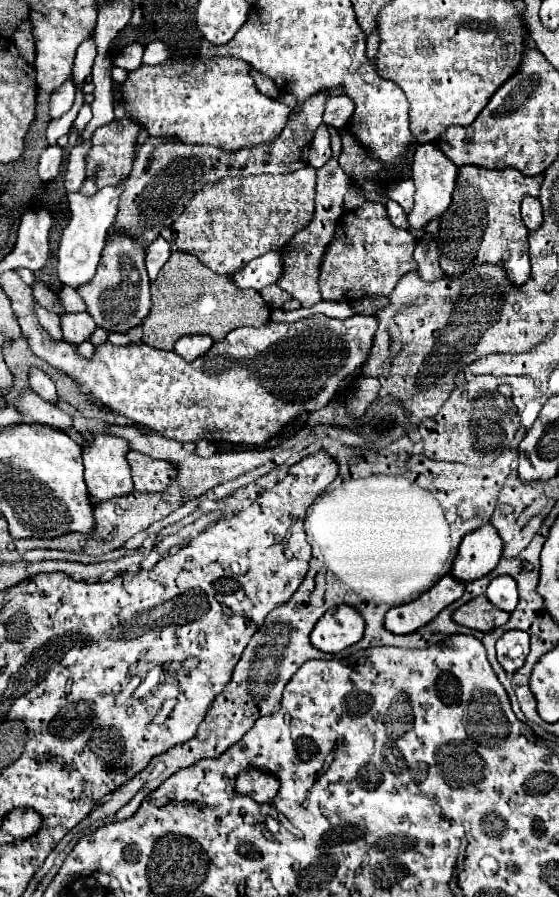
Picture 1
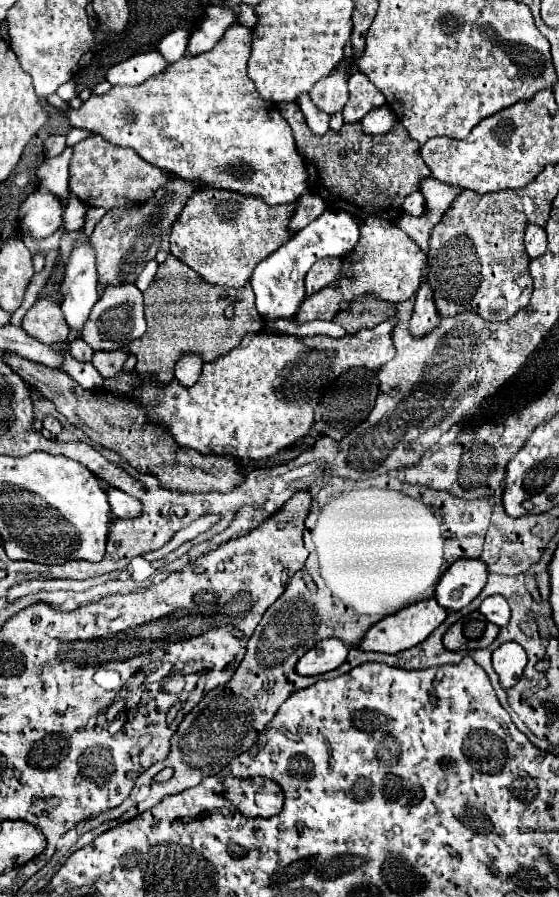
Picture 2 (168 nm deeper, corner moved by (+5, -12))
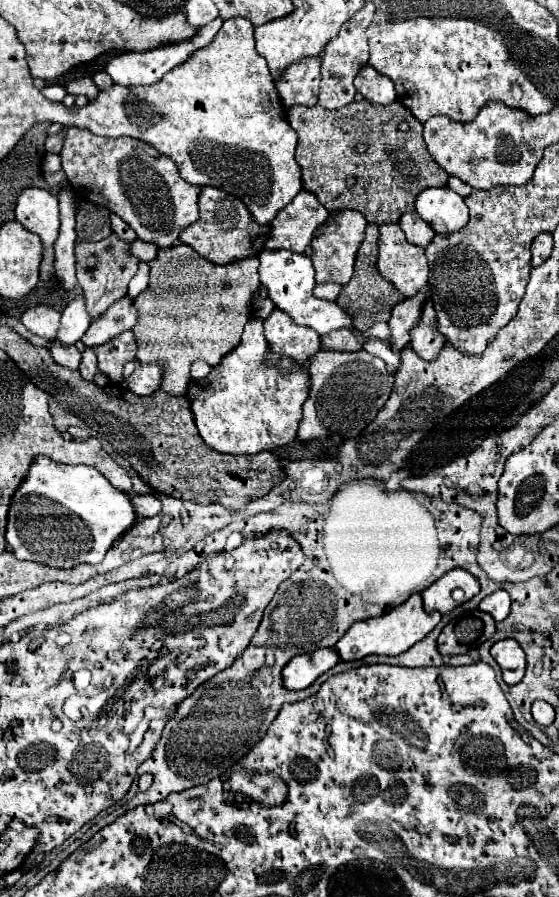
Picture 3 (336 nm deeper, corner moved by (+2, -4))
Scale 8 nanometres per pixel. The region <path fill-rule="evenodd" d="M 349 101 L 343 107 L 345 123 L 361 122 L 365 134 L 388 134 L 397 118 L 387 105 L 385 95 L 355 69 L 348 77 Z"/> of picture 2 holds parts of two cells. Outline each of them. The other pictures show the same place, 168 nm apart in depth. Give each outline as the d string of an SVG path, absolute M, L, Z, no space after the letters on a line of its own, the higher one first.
M359 69L349 74L348 90L349 101L342 110L345 123L360 122L371 110L387 105L385 95Z
M386 105L371 110L360 122L365 134L380 136L388 134L389 130L392 130L393 126L396 125L396 121L395 114Z

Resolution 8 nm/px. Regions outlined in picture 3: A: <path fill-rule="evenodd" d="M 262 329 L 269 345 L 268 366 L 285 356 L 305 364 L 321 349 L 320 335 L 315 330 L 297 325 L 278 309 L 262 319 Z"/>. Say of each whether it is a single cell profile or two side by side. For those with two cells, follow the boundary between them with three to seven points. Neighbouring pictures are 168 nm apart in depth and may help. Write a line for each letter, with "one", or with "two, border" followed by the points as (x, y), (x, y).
A: one

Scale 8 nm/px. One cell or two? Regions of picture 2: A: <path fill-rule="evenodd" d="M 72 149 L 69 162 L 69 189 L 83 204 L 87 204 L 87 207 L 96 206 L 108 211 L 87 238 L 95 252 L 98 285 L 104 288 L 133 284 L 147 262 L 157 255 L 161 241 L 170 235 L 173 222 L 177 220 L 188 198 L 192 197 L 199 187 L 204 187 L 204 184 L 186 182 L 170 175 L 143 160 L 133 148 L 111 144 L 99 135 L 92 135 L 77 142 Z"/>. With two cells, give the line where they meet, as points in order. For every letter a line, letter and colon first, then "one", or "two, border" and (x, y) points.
A: two, border (170, 175), (168, 180), (144, 203), (107, 210)

